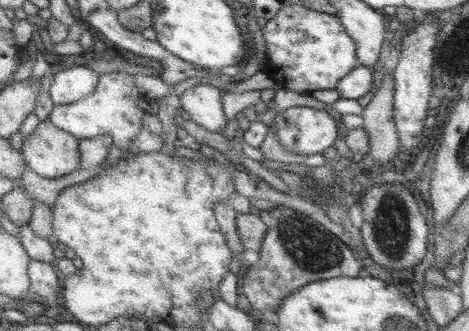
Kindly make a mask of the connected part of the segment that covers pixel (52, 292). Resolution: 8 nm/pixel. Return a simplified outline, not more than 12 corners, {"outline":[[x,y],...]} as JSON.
{"outline":[[30,259],[29,300],[60,303],[62,282],[50,263]]}

